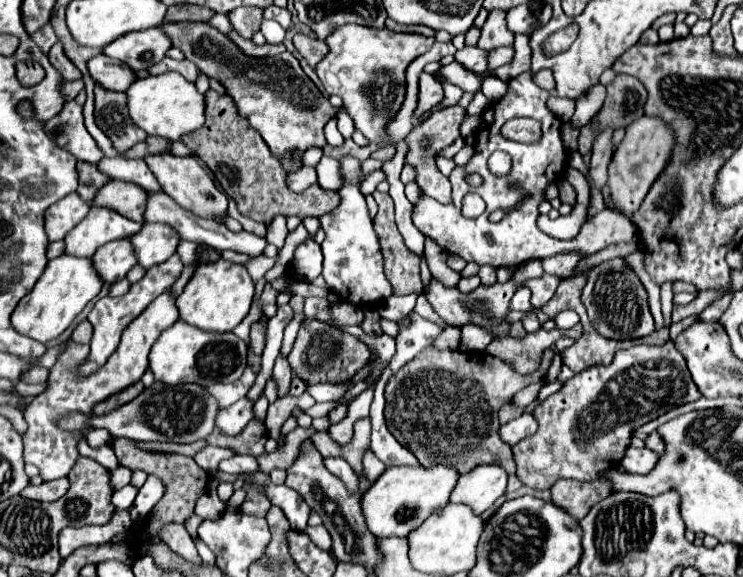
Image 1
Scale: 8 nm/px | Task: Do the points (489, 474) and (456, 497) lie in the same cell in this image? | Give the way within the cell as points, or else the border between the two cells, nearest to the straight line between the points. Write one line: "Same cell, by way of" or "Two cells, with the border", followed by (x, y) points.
Same cell, by way of (472, 487)

